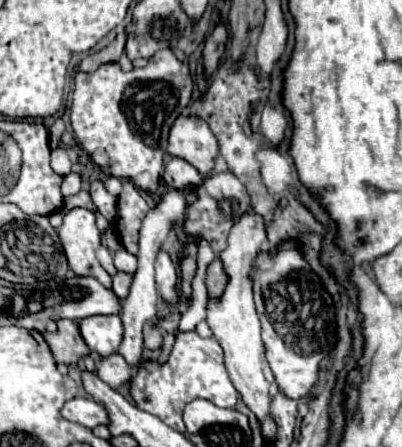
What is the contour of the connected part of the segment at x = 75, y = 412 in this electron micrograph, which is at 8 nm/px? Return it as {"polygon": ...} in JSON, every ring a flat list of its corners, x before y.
{"polygon":[[74,397,74,399,66,401,62,407,62,417,72,423,90,427,90,429,94,429,96,425,102,425,102,423,108,425,106,409,102,409,102,405,98,405,96,401,84,399,84,397]]}

